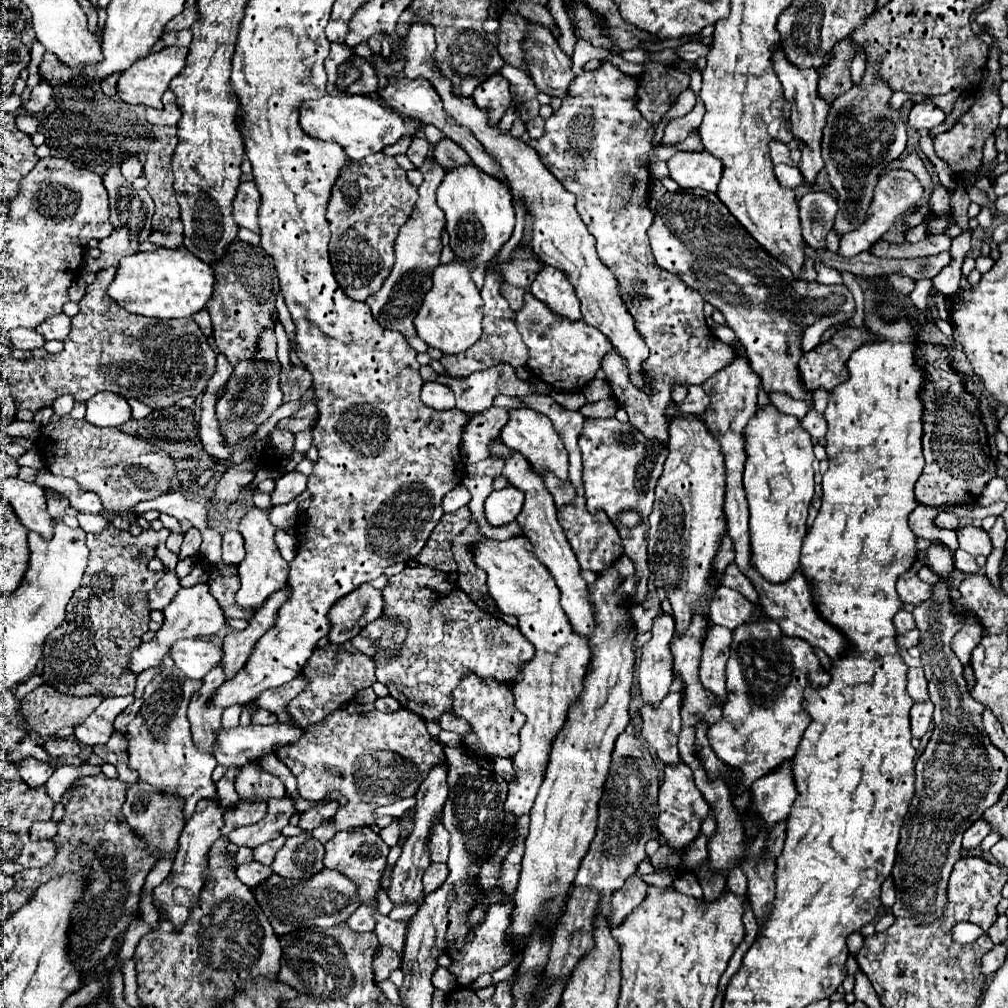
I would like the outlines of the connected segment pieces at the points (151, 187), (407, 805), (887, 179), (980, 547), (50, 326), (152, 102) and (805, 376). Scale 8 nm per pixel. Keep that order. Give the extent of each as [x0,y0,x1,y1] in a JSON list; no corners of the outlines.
[[145,127,183,249],[375,799,415,819],[839,169,923,257],[957,527,991,557],[35,313,71,341],[117,47,187,109],[797,327,877,393]]

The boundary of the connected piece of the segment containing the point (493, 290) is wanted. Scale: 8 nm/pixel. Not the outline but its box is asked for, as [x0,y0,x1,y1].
[441,273,529,379]

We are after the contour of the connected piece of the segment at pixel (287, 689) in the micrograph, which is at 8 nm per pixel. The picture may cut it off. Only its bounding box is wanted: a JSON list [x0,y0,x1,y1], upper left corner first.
[255,675,307,723]

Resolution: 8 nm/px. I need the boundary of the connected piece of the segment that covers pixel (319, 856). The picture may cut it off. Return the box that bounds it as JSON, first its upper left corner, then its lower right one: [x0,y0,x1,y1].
[271,833,325,879]

